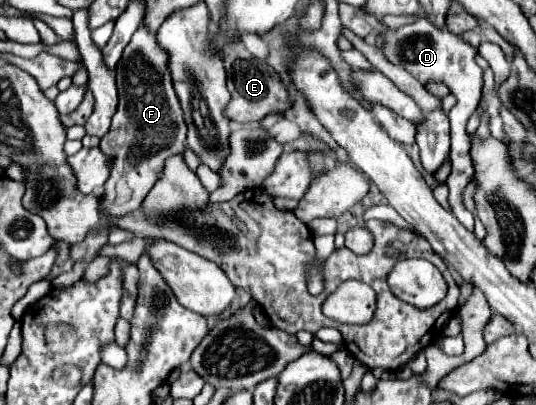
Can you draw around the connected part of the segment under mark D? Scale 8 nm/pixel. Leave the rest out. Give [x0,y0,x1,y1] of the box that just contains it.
[381,18,483,228]

